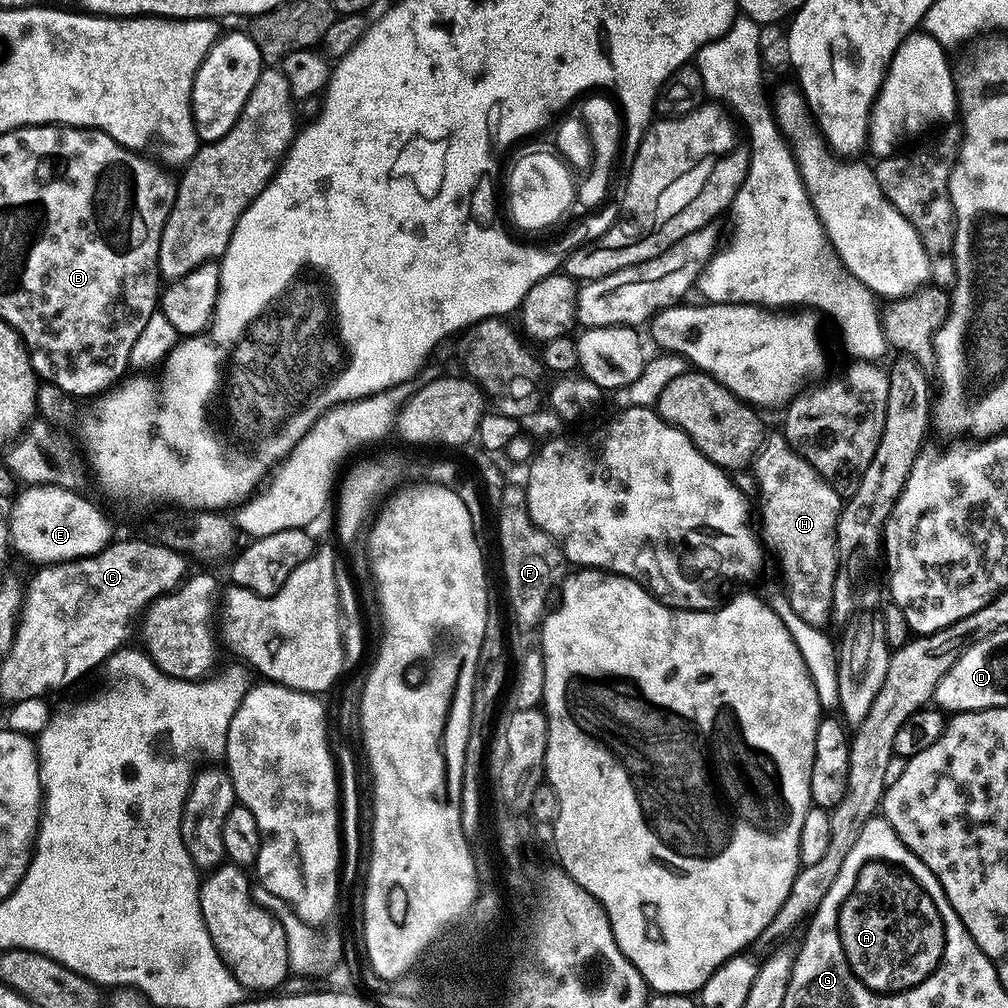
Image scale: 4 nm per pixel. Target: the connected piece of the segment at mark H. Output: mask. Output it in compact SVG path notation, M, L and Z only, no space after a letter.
M783 434L777 436L769 435L764 443L760 445L760 451L756 454L754 461L754 473L759 488L758 503L760 502L760 524L758 520L758 535L762 541L763 547L770 555L776 559L776 564L780 567L780 576L784 579L782 585L783 591L788 597L790 606L794 606L794 614L798 614L798 618L802 618L802 622L810 622L810 626L815 628L824 628L832 618L832 603L834 602L834 578L836 571L840 568L840 554L836 546L836 527L838 526L838 518L840 517L840 509L842 507L842 497L828 485L824 479L818 474L818 470L814 470L814 466L810 466L810 462L800 455L791 444L788 443L787 437Z

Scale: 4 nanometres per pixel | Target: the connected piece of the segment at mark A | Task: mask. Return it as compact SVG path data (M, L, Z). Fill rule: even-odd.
M866 858L848 890L848 894L836 906L834 920L836 938L840 944L840 952L850 976L872 994L874 988L896 988L906 986L920 980L932 966L934 974L940 972L946 960L948 948L948 924L942 908L936 902L936 896L924 886L924 882L904 864L904 860L888 860L888 858Z

